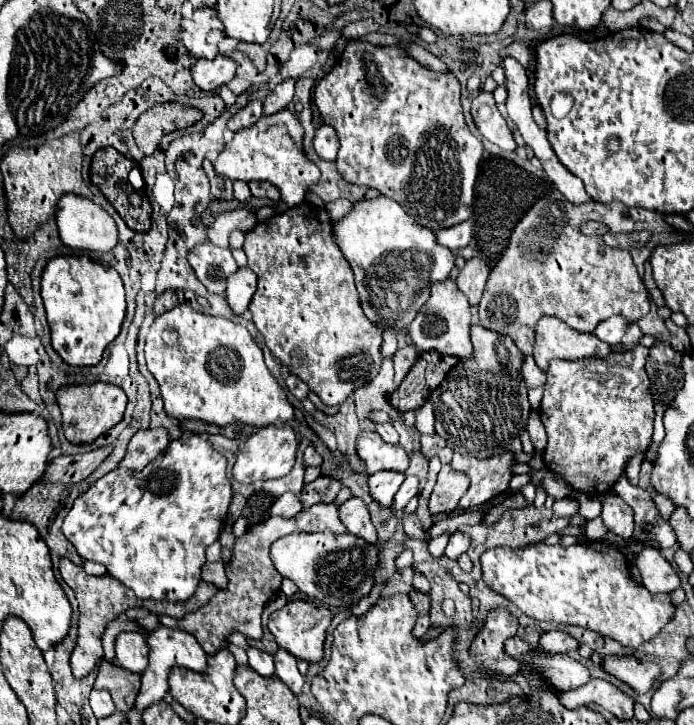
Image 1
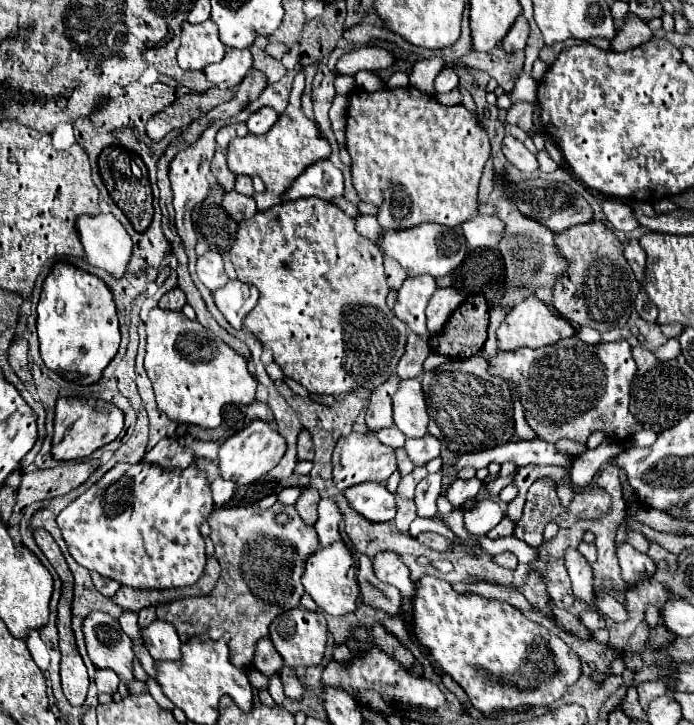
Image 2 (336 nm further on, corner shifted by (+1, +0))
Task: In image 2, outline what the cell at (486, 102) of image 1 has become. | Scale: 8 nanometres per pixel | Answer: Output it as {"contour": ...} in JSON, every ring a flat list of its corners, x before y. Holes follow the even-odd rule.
{"contour":[[505,136,505,138,503,138,503,154,507,156,507,160,509,160,513,166,517,166,517,168,523,170,523,172,537,172,537,168,539,168,535,154,531,154,531,152,523,146,523,142,519,142,519,140,513,138,513,136]]}

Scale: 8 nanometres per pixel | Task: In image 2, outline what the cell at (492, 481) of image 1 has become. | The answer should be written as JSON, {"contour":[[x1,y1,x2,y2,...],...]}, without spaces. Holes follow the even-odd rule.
{"contour":[[471,478,471,480,455,480,449,488,447,488,447,500,453,504,453,506,461,506,467,498,473,498,477,496,477,492,481,490,483,482,479,478]]}

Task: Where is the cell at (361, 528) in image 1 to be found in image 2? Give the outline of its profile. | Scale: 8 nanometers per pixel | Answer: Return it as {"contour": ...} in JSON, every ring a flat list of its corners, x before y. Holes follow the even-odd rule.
{"contour":[[361,554,359,558,359,570,357,570,359,588,363,594,363,602,385,610,387,614,395,614,401,608,401,592,394,586,383,584,373,574,373,562,367,554]]}

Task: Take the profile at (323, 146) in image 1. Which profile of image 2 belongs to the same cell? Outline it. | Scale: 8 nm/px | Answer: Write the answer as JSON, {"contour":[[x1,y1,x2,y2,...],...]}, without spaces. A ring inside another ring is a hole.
{"contour":[[321,160,293,182,293,186,281,194,281,200,297,200,305,196,317,196,323,200,333,200,343,196,343,174,333,166,331,160]]}

